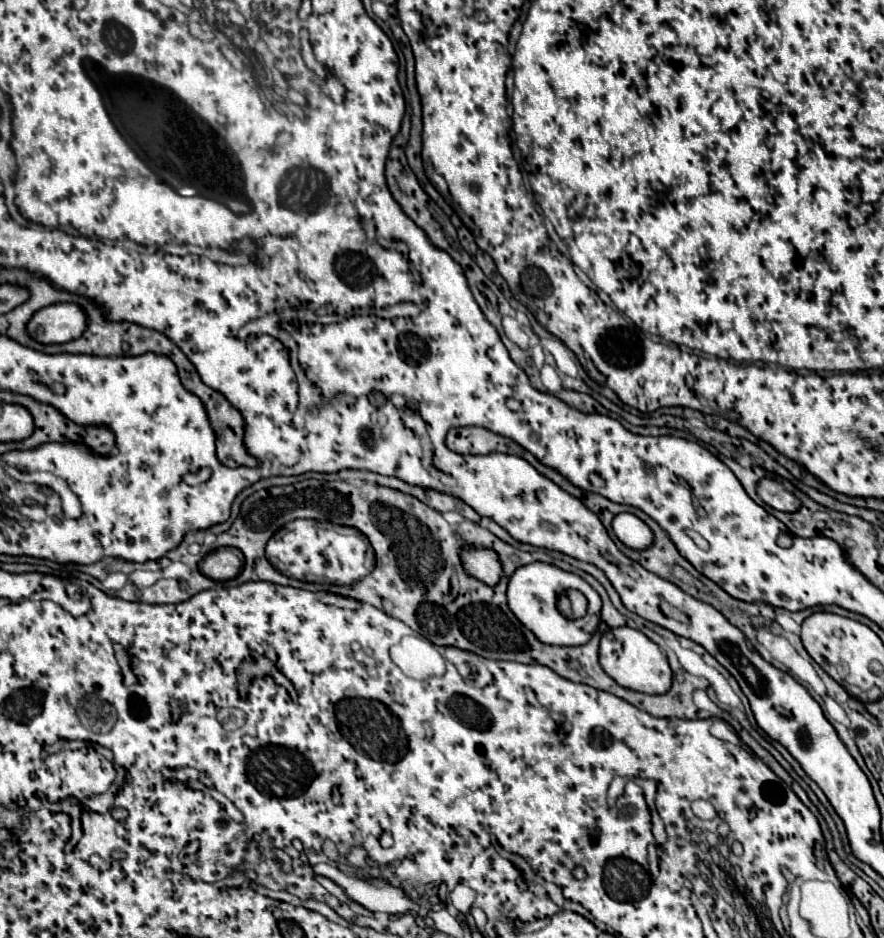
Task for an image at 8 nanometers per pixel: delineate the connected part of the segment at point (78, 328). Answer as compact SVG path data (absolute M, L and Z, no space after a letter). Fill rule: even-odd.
M59 302L41 308L27 324L27 332L43 344L75 340L83 330L87 330L87 314L83 314L83 308L75 302Z

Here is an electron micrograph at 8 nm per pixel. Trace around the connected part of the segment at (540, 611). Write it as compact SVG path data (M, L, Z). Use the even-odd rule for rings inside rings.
M533 562L533 564L527 564L523 568L519 568L511 580L509 580L509 588L507 588L507 600L509 600L509 608L515 612L515 616L545 644L553 644L553 646L571 646L571 640L569 636L579 636L579 642L587 642L591 638L591 634L585 630L585 624L589 622L589 618L593 614L599 614L601 612L601 598L599 594L577 574L573 572L565 572L553 564L547 564L547 562ZM567 588L575 588L579 592L583 592L589 600L589 610L587 610L587 616L585 618L579 618L579 620L569 620L569 618L563 618L559 614L559 610L555 608L555 602L551 602L551 598L557 600L559 594L563 594Z

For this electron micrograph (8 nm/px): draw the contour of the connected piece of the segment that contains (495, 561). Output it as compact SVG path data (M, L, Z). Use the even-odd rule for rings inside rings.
M465 546L459 556L463 558L463 568L467 574L479 578L483 584L499 584L503 566L495 550L483 550L483 546Z

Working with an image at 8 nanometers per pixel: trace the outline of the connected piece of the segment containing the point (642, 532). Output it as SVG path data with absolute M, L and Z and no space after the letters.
M619 512L613 518L612 528L615 534L619 534L619 540L633 550L643 550L653 542L651 528L631 512Z

